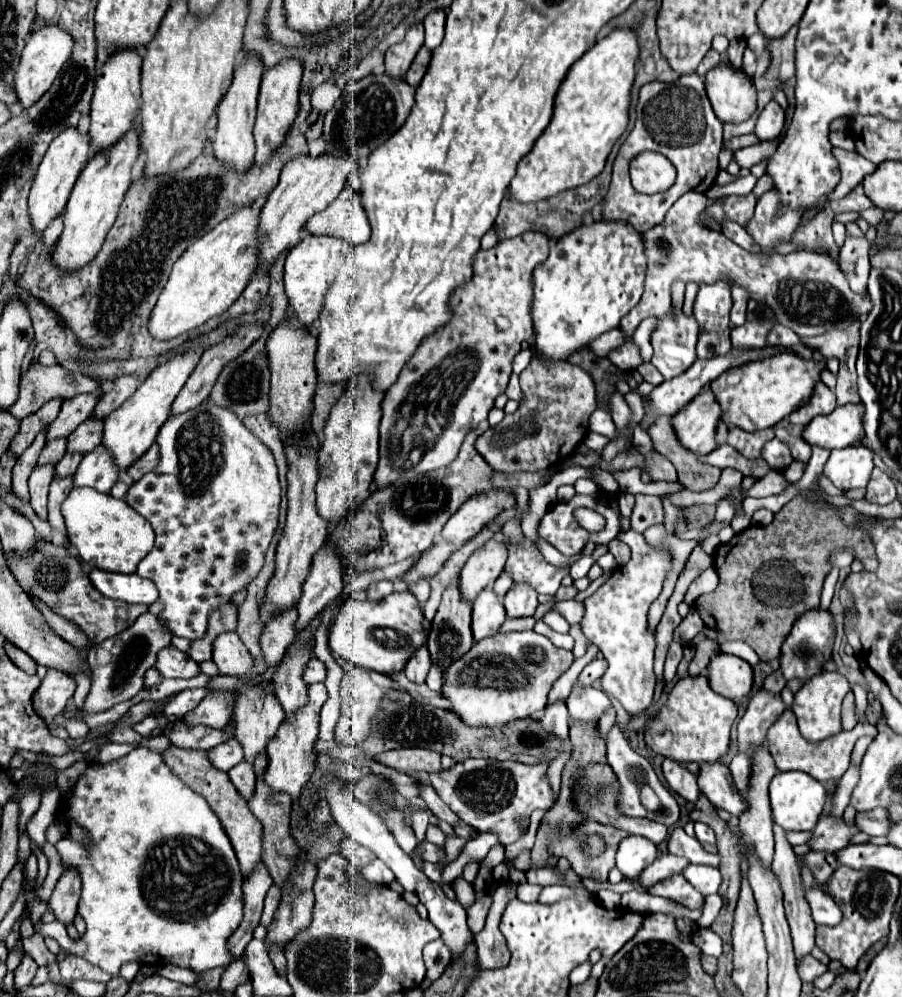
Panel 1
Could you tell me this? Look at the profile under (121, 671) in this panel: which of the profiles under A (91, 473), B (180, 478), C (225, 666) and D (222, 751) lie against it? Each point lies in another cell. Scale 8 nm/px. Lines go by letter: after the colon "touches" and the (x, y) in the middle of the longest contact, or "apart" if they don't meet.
A: apart
B: touches (164, 627)
C: apart
D: apart

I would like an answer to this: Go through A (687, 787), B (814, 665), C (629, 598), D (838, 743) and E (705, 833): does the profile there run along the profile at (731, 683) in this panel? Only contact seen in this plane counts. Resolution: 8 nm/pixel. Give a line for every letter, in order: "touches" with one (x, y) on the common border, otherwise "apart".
A: apart
B: apart
C: apart
D: apart
E: apart

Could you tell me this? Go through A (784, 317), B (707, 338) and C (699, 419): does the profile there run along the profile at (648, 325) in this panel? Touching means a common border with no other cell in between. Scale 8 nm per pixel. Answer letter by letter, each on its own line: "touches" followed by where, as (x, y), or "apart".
A: touches (633, 335)
B: apart
C: apart

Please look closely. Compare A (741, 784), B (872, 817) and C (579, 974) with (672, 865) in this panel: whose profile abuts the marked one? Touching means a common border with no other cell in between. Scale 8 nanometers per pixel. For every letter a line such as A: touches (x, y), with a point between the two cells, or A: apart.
A: apart
B: apart
C: apart

